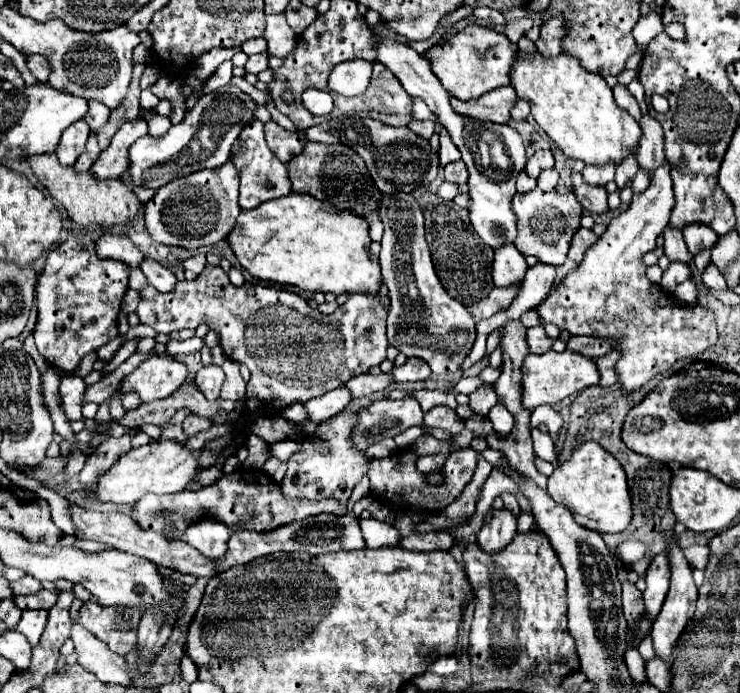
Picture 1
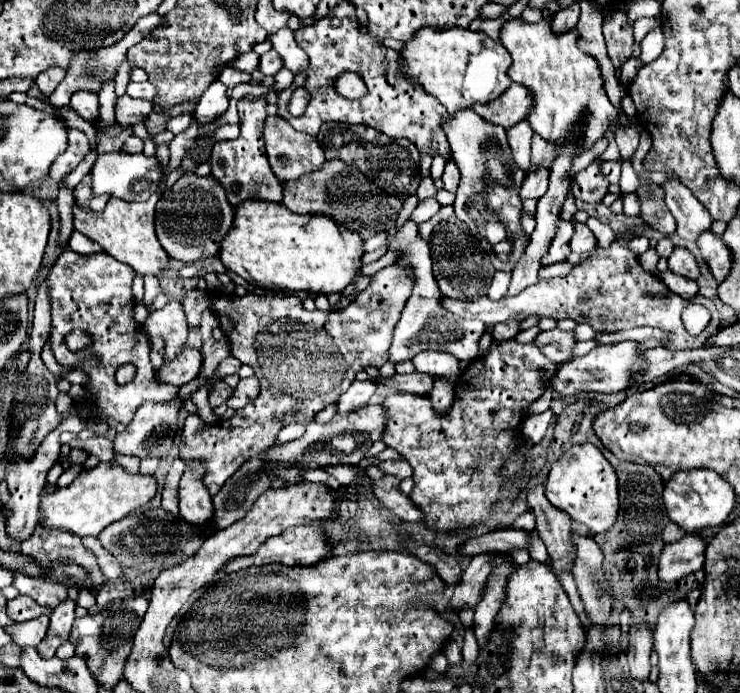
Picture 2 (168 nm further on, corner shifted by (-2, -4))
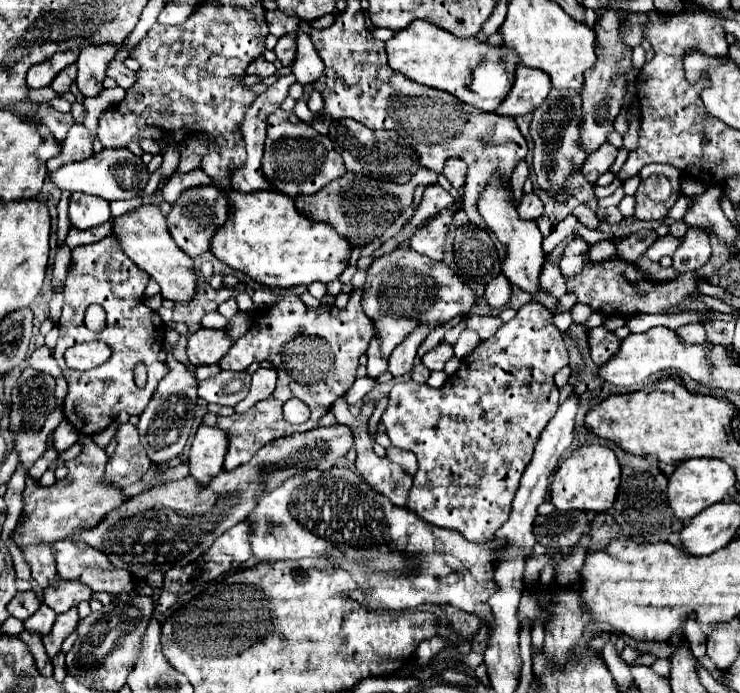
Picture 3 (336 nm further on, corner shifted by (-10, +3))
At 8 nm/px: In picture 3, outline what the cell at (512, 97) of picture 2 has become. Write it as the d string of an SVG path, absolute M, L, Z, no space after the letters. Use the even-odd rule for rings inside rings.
M519 66L517 82L513 84L511 92L507 94L507 98L503 100L503 104L499 104L495 112L501 116L511 116L511 118L535 112L535 108L539 108L539 104L547 98L549 90L551 90L551 80L549 76L545 76L545 72Z

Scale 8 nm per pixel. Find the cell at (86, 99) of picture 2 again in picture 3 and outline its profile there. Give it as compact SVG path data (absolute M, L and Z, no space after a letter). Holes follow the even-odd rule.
M87 46L81 48L79 60L77 60L77 88L83 96L95 98L103 90L103 80L107 78L107 64L113 60L115 52L119 48L113 46Z

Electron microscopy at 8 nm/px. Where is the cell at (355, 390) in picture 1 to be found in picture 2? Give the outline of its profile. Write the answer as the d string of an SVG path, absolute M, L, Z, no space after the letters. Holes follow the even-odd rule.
M395 373L393 377L389 377L385 381L379 379L379 383L385 383L387 387L393 387L397 391L411 391L411 393L417 393L417 395L429 395L433 377L423 375L423 373L411 373L411 375Z

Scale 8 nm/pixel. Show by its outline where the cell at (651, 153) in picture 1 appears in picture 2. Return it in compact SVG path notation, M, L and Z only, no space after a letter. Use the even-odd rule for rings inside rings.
M667 175L667 183L663 185L663 189L665 203L677 221L677 233L683 239L697 241L699 231L707 231L707 227L711 227L713 219L709 211L685 185L679 185L673 175Z

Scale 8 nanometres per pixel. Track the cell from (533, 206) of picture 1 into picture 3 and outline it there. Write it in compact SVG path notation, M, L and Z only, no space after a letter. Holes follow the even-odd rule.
M573 236L567 242L567 246L563 250L563 256L561 256L561 262L559 262L561 272L563 272L565 278L577 276L581 272L583 264L587 264L587 258L583 256L587 248L589 248L589 244L581 236Z

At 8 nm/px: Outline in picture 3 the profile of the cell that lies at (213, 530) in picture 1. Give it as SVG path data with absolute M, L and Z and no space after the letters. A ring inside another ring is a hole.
M199 426L189 450L189 476L193 476L201 488L207 486L223 470L225 454L225 432L219 428Z

